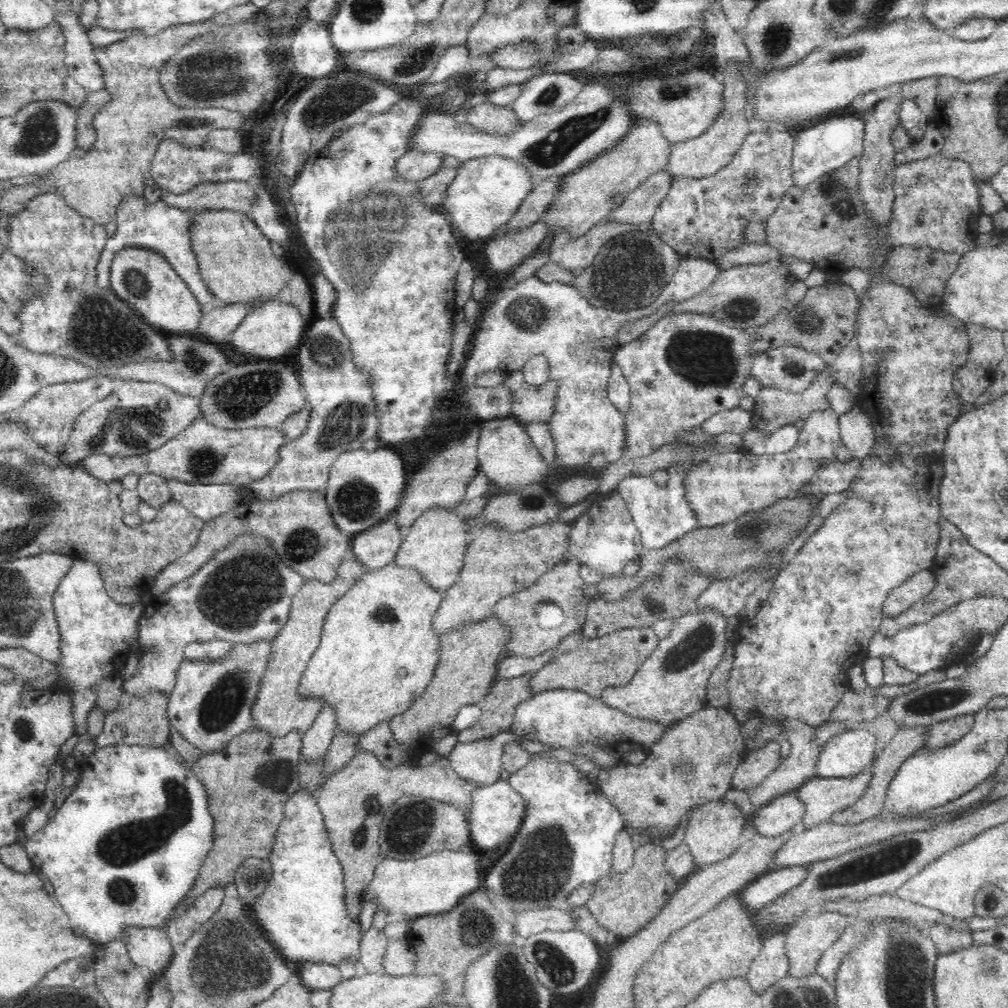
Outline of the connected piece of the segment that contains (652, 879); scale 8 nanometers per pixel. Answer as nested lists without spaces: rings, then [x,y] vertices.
[[[642,846],[635,850],[634,862],[628,872],[611,874],[596,882],[596,892],[592,902],[586,904],[590,912],[596,916],[600,926],[610,932],[626,936],[633,935],[644,928],[669,901],[669,898],[678,890],[677,880],[666,870],[666,850],[661,846]]]

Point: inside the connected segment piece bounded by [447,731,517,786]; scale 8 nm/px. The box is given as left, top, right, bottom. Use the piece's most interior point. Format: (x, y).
(480, 761)

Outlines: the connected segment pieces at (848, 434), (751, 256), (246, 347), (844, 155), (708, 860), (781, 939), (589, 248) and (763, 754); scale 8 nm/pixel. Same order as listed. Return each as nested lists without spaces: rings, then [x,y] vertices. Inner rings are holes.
[[[860,406],[852,407],[839,415],[839,423],[842,444],[852,452],[852,462],[860,462],[876,444],[876,433],[870,425],[869,414]]]
[[[747,243],[738,246],[732,253],[726,254],[717,264],[719,270],[726,270],[741,265],[765,264],[780,261],[781,253],[774,246],[766,243]]]
[[[276,298],[254,306],[234,330],[229,343],[234,348],[234,352],[238,352],[240,356],[280,358],[285,356],[290,348],[299,346],[306,329],[306,323],[298,309],[293,304],[284,303]]]
[[[854,116],[834,117],[818,122],[809,128],[799,128],[795,137],[792,159],[793,184],[806,187],[814,180],[842,168],[850,160],[860,157],[863,152],[865,120]]]
[[[713,800],[709,804],[692,808],[693,814],[688,820],[688,828],[684,832],[683,842],[687,844],[694,857],[696,869],[708,867],[728,856],[732,856],[740,844],[742,844],[742,833],[746,826],[747,818],[742,814],[740,808],[730,800]]]
[[[776,932],[763,937],[760,953],[750,965],[748,984],[756,994],[789,976],[789,958],[785,950],[786,932]]]
[[[602,220],[600,224],[594,226],[588,233],[578,236],[578,238],[569,238],[568,231],[560,232],[555,234],[551,243],[549,263],[556,263],[564,270],[579,272],[594,263],[604,244],[611,238],[637,230],[656,233],[652,229],[652,222],[638,226],[622,225],[608,220]]]
[[[778,740],[769,742],[766,746],[746,753],[736,767],[731,786],[734,790],[756,788],[768,774],[780,766],[781,745]]]

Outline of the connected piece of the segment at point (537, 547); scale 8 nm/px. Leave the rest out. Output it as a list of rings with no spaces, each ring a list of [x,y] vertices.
[[[557,519],[522,532],[508,532],[495,524],[484,526],[481,534],[468,545],[456,582],[444,592],[432,621],[433,631],[441,636],[460,630],[466,624],[476,624],[492,616],[494,605],[499,600],[534,584],[569,550],[571,524],[572,521],[564,523]]]

